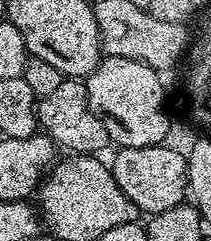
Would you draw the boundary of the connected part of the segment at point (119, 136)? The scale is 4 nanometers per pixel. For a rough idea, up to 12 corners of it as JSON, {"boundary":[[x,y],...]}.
{"boundary":[[105,56],[84,79],[110,143],[168,139],[165,86],[146,62]]}

